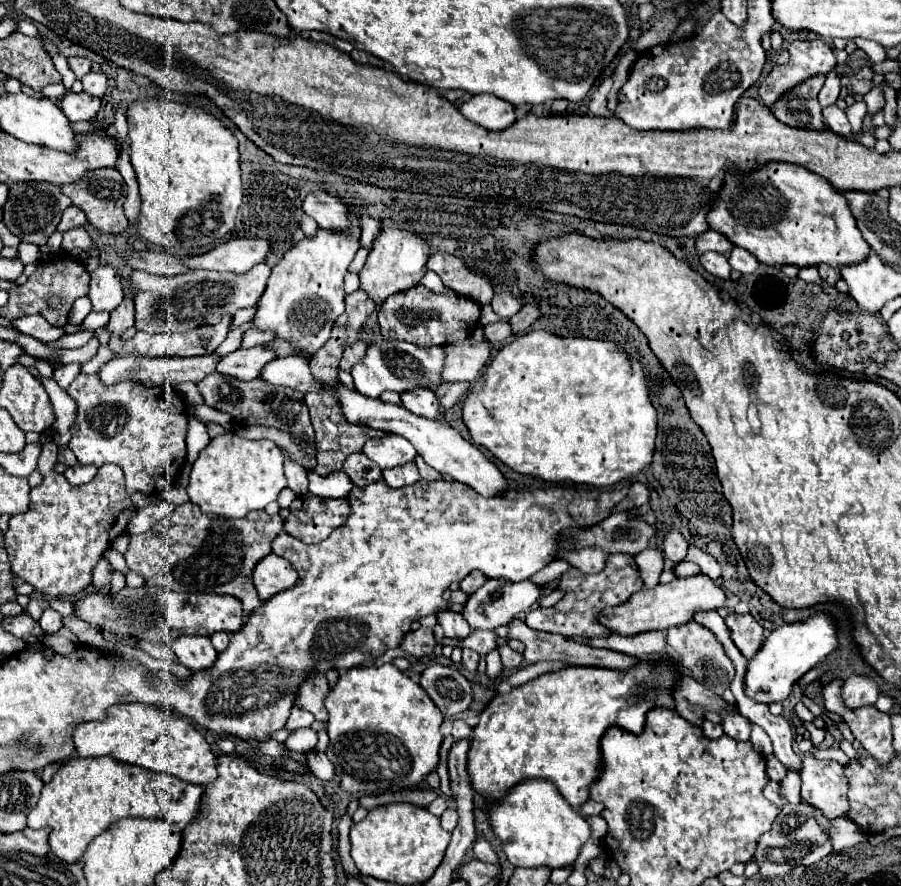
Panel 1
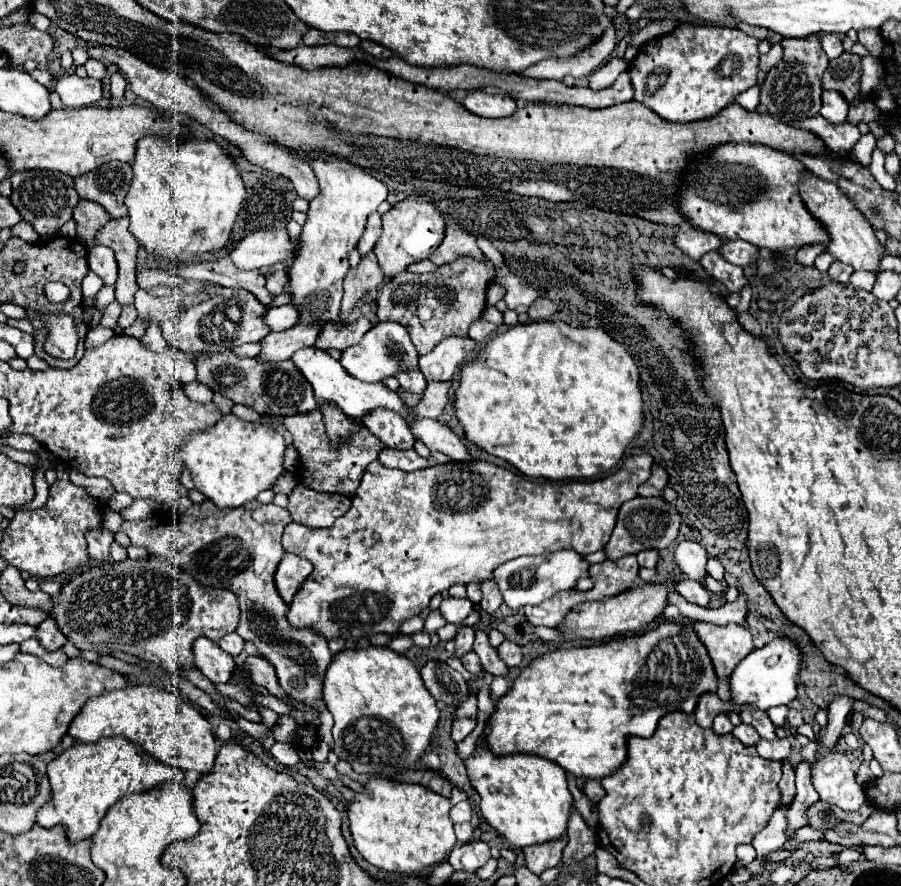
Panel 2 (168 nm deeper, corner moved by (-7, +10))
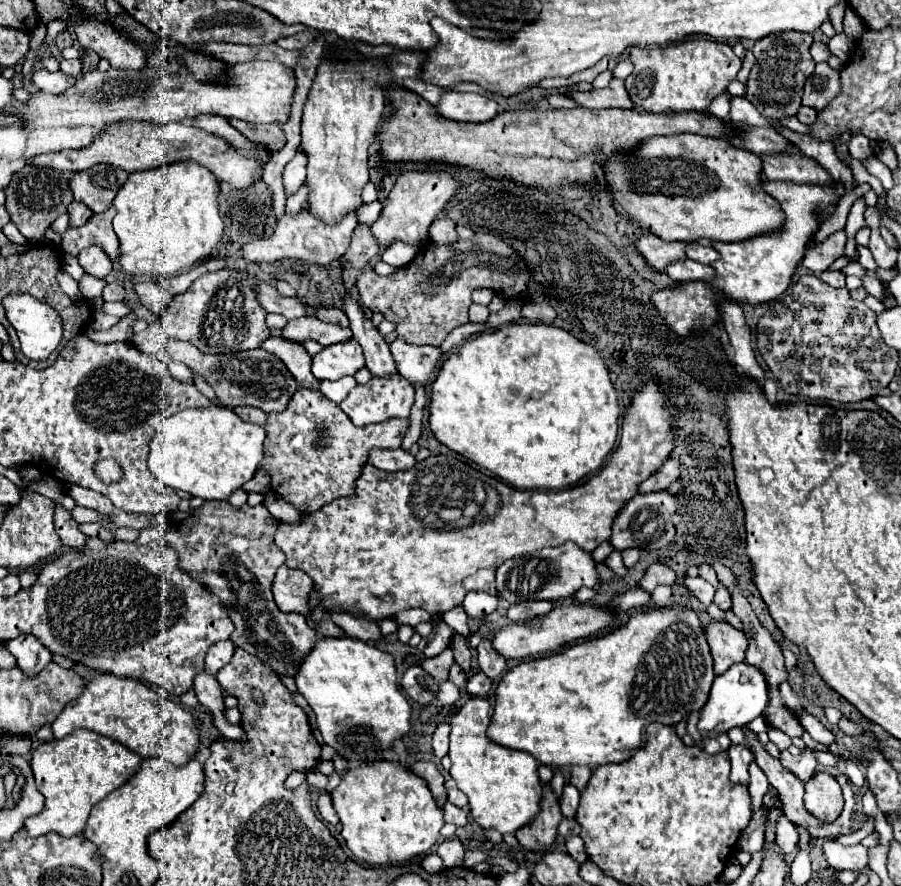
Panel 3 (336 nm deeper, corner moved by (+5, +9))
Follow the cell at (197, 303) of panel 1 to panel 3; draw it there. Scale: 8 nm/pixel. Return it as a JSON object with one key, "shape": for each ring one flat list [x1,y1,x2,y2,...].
{"shape":[[141,282,137,286,137,294,141,298,141,302,145,300,145,306,153,312,153,316,159,320,159,316,163,316,165,308,169,306,169,292,165,288,161,288,159,284,155,282]]}

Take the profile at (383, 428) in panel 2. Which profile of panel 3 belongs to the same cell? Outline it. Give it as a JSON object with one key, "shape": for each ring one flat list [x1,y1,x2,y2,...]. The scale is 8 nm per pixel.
{"shape":[[391,376,391,378,373,378,365,386,357,386,343,402,341,410,351,418,355,426,369,426,377,422,385,422,389,418,407,418,410,415,411,406,415,402,415,390,413,386,403,379,403,376]]}

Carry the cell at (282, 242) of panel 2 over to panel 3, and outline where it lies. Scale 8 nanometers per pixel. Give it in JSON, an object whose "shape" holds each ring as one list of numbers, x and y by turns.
{"shape":[[301,210,297,216,281,216,273,236,257,238,253,242,243,244,241,254,247,262,255,262,255,264,257,262,269,262,271,264,277,260,293,258,293,260,301,260,301,262,309,262,309,264,317,264,317,266,327,266,345,254,345,250,349,248,351,232,355,230,355,226,357,226,355,212,349,212,335,226,325,226,321,220,313,218,307,210]]}

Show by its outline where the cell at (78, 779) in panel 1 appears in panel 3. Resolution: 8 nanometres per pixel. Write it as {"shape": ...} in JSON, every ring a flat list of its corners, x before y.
{"shape":[[77,730,63,740,43,742,33,752,31,768,37,790,45,796,45,808,41,814,25,820,25,830,33,838,47,832,57,832,65,838,81,834,93,804,127,782,141,762,139,754,93,730]]}

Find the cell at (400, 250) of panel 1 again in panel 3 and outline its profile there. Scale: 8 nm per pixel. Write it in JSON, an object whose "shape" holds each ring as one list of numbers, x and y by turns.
{"shape":[[429,168,423,172,405,172,397,178,393,190,387,196,387,204,381,210,379,220,371,226,371,234,375,236,381,250,389,248,393,242,413,244,421,248,429,238,429,226,449,202,453,192,459,188,459,182,453,176,451,168]]}

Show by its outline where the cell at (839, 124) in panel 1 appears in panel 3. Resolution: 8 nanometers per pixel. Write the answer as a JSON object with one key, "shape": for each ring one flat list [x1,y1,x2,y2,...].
{"shape":[[853,134,851,140,849,140,849,154,857,160,865,160,869,154,873,152,871,148,871,140,867,140,865,136,859,136,859,134]]}

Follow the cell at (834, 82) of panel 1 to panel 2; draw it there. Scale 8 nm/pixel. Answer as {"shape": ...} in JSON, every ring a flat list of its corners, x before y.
{"shape":[[825,91,823,93,823,107,821,107,821,115,829,121,829,123,843,123,847,119,847,111,849,105,847,101,843,101,843,97,837,91]]}

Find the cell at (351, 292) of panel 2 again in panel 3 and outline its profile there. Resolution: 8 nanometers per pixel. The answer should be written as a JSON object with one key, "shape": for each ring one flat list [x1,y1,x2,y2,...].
{"shape":[[357,226,355,232,353,232,353,238,351,238,351,246,343,254,339,264,341,266,353,266,353,268,361,270,361,268,365,268,371,262,371,258,377,252,379,252,379,246,377,246,377,242,371,236,369,226]]}

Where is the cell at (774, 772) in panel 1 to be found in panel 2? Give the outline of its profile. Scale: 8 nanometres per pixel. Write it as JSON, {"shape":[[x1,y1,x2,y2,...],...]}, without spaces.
{"shape":[[783,761,783,777,779,781,779,791,781,791,781,799,779,799,779,807,785,807,793,801,795,797,795,773,791,769,791,765,787,761]]}

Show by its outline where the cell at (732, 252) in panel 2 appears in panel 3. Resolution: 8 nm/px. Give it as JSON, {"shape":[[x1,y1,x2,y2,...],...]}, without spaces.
{"shape":[[691,242,689,246,687,246,687,256,691,258,691,260,697,260,697,262,701,262,701,264,713,264,715,260,719,260,719,252,715,250,715,248,711,248,711,246,699,246,697,242]]}

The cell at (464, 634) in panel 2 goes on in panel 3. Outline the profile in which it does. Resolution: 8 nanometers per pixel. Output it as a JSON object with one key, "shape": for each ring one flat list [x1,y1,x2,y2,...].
{"shape":[[447,648,447,650,443,650,439,656,435,656,435,658,425,658,421,666,423,666,431,676,435,676,435,680,441,684,443,680,447,680,449,668,451,668,453,662,455,662,455,660,453,660,453,652,451,652,451,648]]}

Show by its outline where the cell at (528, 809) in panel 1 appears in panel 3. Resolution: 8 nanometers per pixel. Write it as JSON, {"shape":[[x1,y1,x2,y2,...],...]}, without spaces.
{"shape":[[469,698,467,704,463,704,457,712,457,716,451,722,451,746,449,746,449,756,453,760,451,766,451,778,457,782,457,788,467,794,469,798,469,808,471,808,471,818,483,828,483,830,497,830,501,834,515,834,519,828,527,826,535,816,539,816,539,804,541,804,541,794,543,794,543,784,539,778,539,762,521,750,509,750,503,748,495,742,491,742,485,734,487,726,491,720,491,706,485,698]]}

